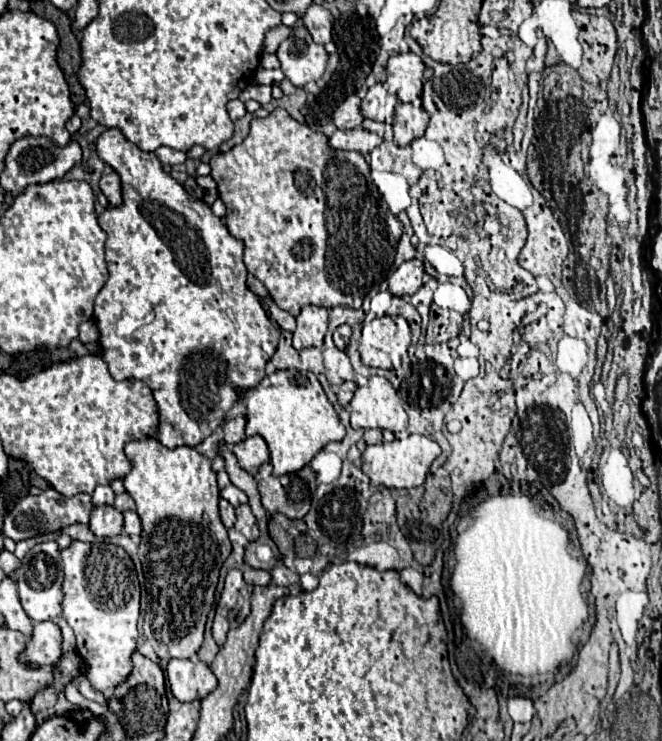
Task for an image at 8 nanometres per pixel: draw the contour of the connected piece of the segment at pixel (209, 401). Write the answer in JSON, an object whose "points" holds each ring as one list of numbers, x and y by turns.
{"points":[[112,127,106,129,98,139,96,139,96,153,98,157,108,163,122,179,122,193,124,193,124,203,120,207,108,207,102,215,100,215,100,227,106,231,108,239,106,239,106,265,108,265,108,281,106,285,100,289,100,293,96,295,96,303,94,303,94,317,96,317,96,325,100,329,100,347,102,347,102,357,108,363,110,375,118,381,122,379,140,379,144,381,152,393,154,399,158,403,160,409,160,435,158,441,170,449,186,445,186,447,196,447,200,441,204,441,208,435,212,435,224,421,228,409,238,401,234,389,236,387,254,387,258,385,258,381,262,381,264,367,268,363,268,359,274,355,276,347,278,347,278,339,280,339,280,329,270,321,270,317,266,315,266,311,262,309,258,297,248,289,246,285,246,267,242,261,242,253,244,253,244,245,242,241,234,239,230,235,230,231,226,229,226,225,210,211,210,207,198,199,192,199,184,187,174,181,160,165,158,157,154,153,146,153,142,151,138,145,134,145,132,141,128,141,120,129]]}

